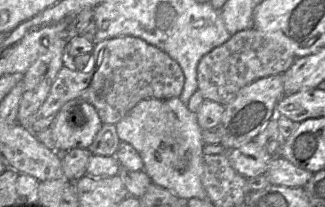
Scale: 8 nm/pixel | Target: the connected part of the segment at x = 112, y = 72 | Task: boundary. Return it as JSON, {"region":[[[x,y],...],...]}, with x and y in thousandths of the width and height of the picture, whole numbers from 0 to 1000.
{"region":[[[409,174],[317,193],[289,213],[268,338],[237,343],[212,304],[197,309],[145,473],[80,580],[77,614],[102,647],[151,618],[188,517],[225,478],[255,478],[283,502],[317,599],[354,604],[434,483],[551,469],[566,391],[554,314],[449,198]]]}

